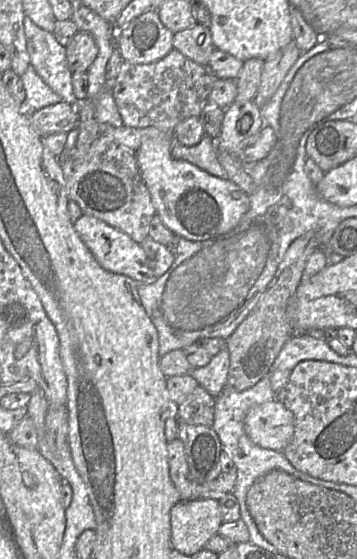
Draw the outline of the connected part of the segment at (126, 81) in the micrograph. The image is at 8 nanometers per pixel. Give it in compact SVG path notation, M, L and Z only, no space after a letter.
M173 49L162 59L149 64L123 60L113 87L113 97L125 126L155 127L163 132L172 132L180 122L200 115L218 80L207 64L198 64Z

